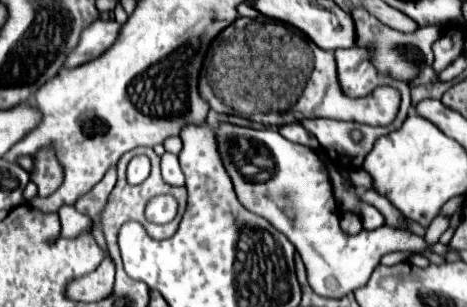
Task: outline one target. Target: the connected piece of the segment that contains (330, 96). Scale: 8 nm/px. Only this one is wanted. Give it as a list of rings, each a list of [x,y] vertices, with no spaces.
[[[313,46],[313,56],[315,56],[315,66],[313,66],[313,72],[309,76],[309,84],[305,86],[297,104],[293,106],[293,116],[277,116],[277,126],[283,126],[285,120],[297,122],[301,118],[353,120],[353,122],[361,122],[361,124],[369,124],[369,126],[385,126],[385,124],[393,122],[393,118],[399,110],[399,96],[397,96],[399,92],[397,90],[393,90],[389,86],[380,86],[367,98],[347,98],[341,92],[339,82],[337,82],[337,66],[335,66],[333,52]]]

